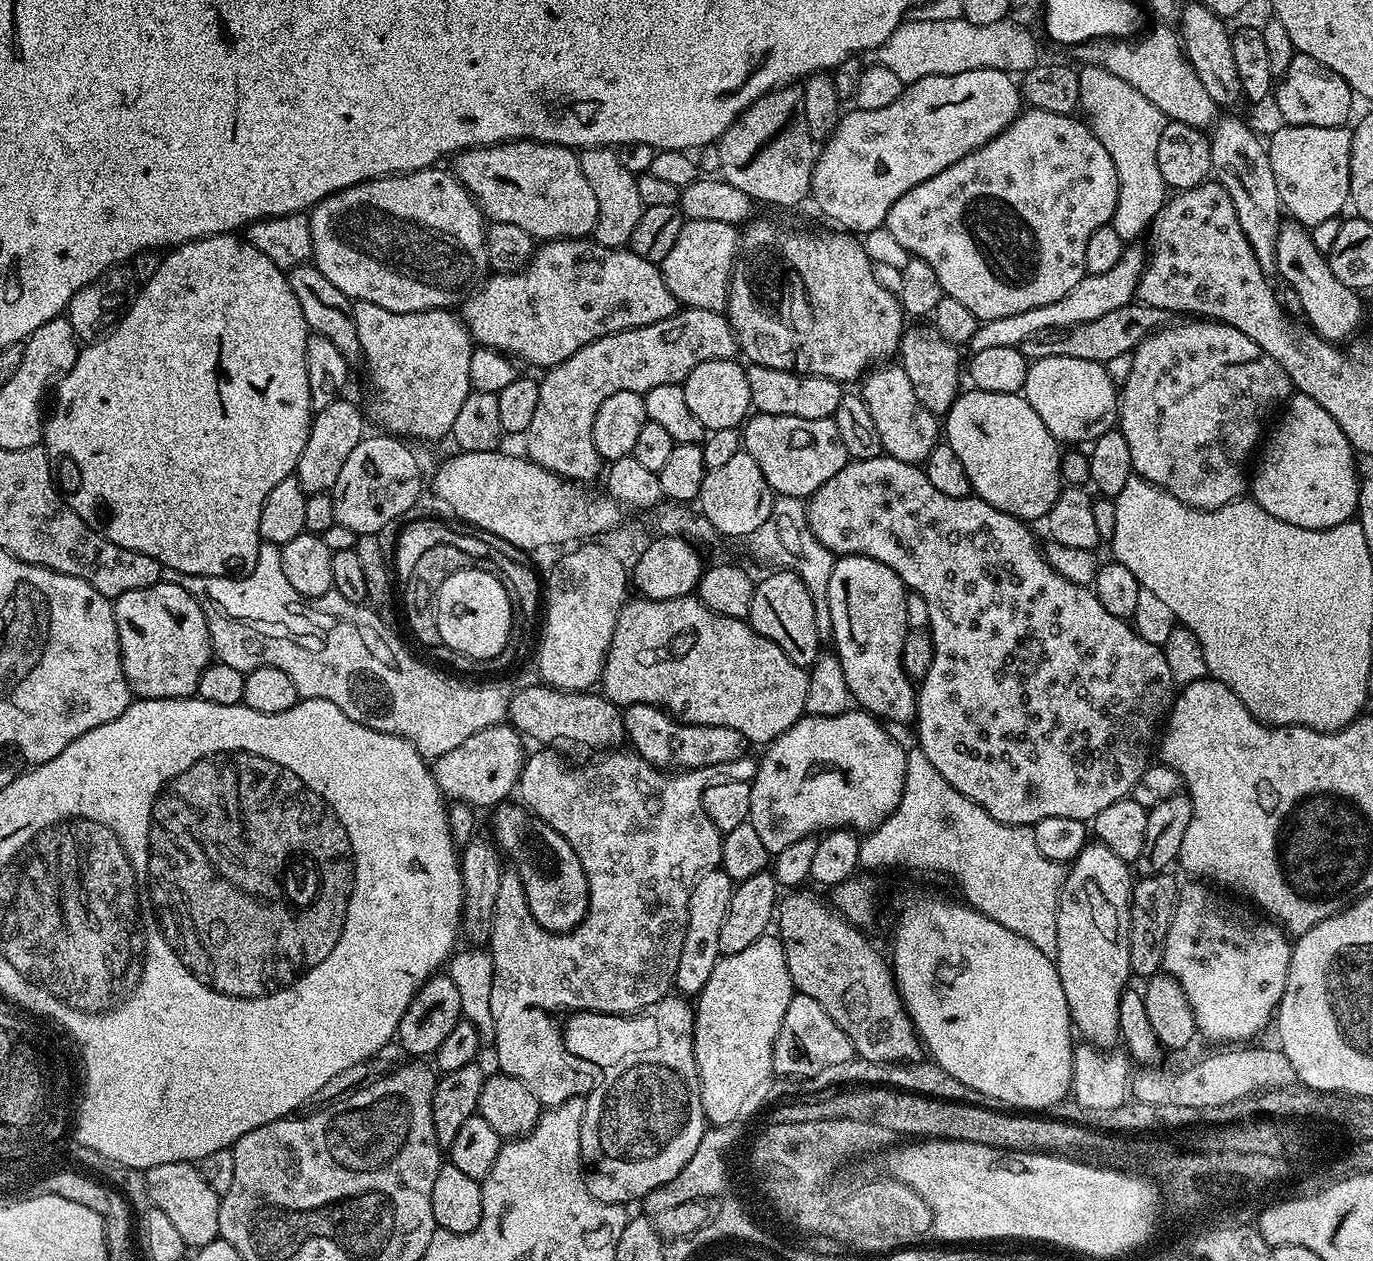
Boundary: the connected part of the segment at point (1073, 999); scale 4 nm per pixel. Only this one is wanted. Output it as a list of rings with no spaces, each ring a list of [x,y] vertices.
[[[1090,842],[1072,861],[1064,877],[1060,891],[1060,905],[1056,911],[1058,942],[1055,962],[1058,978],[1062,978],[1062,990],[1066,994],[1072,1026],[1085,1041],[1097,1046],[1112,1046],[1121,1039],[1119,1028],[1119,1000],[1129,987],[1130,966],[1130,902],[1134,872],[1129,861],[1118,858],[1114,850],[1105,844]]]

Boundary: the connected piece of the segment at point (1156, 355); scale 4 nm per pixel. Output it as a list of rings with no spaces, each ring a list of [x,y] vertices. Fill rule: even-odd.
[[[1192,318],[1189,321],[1189,324],[1174,325],[1175,323],[1173,323],[1171,326],[1165,326],[1157,332],[1150,333],[1136,347],[1135,352],[1131,353],[1133,365],[1130,368],[1129,376],[1122,381],[1122,387],[1118,392],[1118,430],[1122,434],[1122,438],[1126,438],[1126,446],[1130,446],[1130,462],[1135,475],[1174,494],[1174,498],[1178,498],[1186,506],[1200,508],[1204,512],[1212,512],[1216,508],[1233,504],[1245,495],[1250,484],[1248,455],[1251,454],[1252,447],[1256,443],[1258,443],[1257,445],[1261,443],[1260,431],[1263,430],[1268,415],[1272,411],[1275,413],[1288,397],[1293,395],[1294,389],[1292,379],[1286,374],[1286,370],[1282,370],[1282,366],[1278,362],[1274,362],[1274,358],[1267,356],[1258,346],[1258,342],[1250,342],[1250,338],[1246,338],[1246,334],[1234,330],[1234,326],[1207,318]]]

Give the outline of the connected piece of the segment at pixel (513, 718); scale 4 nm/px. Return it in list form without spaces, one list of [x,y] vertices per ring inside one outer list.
[[[543,683],[528,684],[513,691],[508,698],[507,723],[521,737],[537,740],[537,745],[552,746],[555,740],[573,740],[596,750],[612,750],[625,743],[624,714],[621,705],[612,703],[607,696],[595,691],[566,692],[549,688]]]

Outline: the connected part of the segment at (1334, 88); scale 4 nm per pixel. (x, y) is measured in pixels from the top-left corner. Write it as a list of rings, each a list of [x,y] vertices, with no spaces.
[[[1293,55],[1284,77],[1279,77],[1274,88],[1274,97],[1282,112],[1285,124],[1294,126],[1330,126],[1345,127],[1349,122],[1348,115],[1352,112],[1354,93],[1352,87],[1342,78],[1342,74],[1334,74],[1322,62],[1309,56]]]

